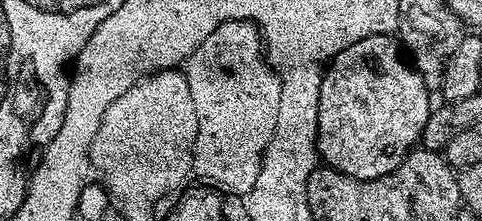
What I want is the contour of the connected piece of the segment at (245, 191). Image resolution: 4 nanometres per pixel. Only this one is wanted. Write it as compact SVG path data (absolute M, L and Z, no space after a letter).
M226 25L226 29L218 29L218 33L214 33L214 37L210 37L202 49L198 49L198 57L190 61L190 85L194 85L194 101L198 101L198 117L202 117L202 145L198 145L198 161L202 161L202 165L198 165L198 173L206 173L206 183L217 187L223 194L235 193L245 198L255 186L255 178L260 177L258 153L262 153L262 145L266 145L270 129L278 126L274 122L274 113L278 113L278 81L274 81L274 77L270 77L270 69L262 65L262 53L258 53L258 37L254 37L254 29L250 29L250 25Z

